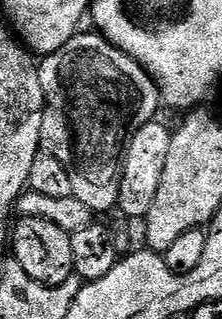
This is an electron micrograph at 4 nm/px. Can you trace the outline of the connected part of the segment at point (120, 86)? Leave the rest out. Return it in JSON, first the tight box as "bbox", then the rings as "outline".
{"bbox":[40,30,162,214],"outline":[[[93,30],[88,31],[76,34],[65,46],[40,61],[41,85],[47,109],[41,146],[44,151],[55,154],[63,166],[67,166],[67,174],[71,174],[72,196],[86,203],[94,214],[112,213],[117,207],[121,165],[131,138],[135,138],[135,134],[139,134],[147,122],[155,119],[158,115],[157,104],[160,105],[162,99],[157,90],[157,81],[144,68],[104,36]]]}

